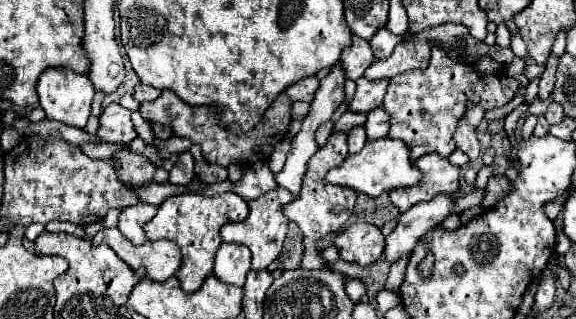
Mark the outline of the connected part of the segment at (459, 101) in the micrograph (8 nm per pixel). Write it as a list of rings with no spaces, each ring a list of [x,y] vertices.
[[[432,48],[428,68],[408,70],[390,80],[382,106],[390,114],[388,136],[406,142],[410,148],[410,162],[416,162],[420,156],[430,152],[436,152],[444,158],[450,156],[450,152],[456,148],[452,134],[466,112],[468,100],[474,94],[476,80],[480,80],[480,74],[472,70],[470,64],[452,60],[440,48]]]

